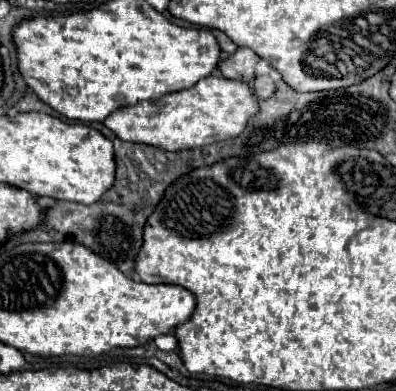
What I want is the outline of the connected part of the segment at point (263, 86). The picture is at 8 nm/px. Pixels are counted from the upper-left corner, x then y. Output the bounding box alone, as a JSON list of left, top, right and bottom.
[254,75,276,99]

